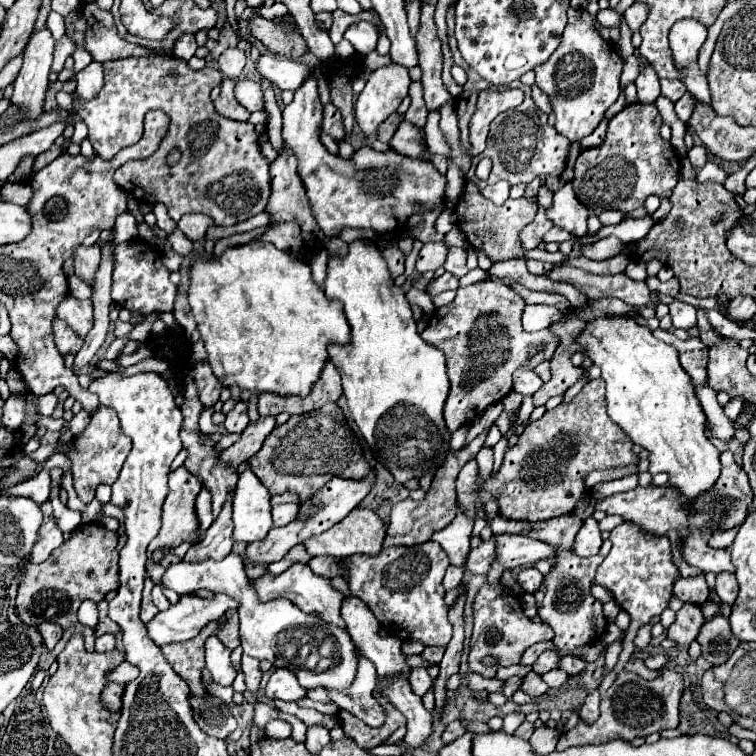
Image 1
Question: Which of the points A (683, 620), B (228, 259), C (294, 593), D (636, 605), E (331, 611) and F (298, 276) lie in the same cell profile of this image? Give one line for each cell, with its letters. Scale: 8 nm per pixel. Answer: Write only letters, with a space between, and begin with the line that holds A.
A
B F
C E
D

